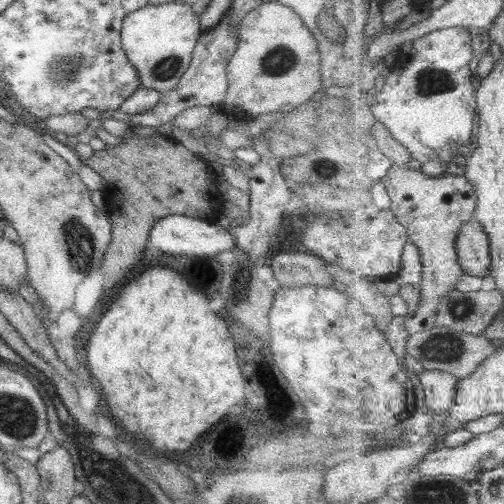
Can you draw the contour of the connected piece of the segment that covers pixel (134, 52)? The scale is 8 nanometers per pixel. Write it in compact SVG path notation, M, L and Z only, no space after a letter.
M183 2L145 5L123 17L120 45L129 64L137 71L141 87L162 91L175 88L189 66L192 50L202 30L192 8Z

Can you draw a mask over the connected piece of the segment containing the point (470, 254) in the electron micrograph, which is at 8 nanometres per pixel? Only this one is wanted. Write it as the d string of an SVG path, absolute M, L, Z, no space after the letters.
M474 218L458 234L459 264L471 276L491 276L491 241L484 227Z

